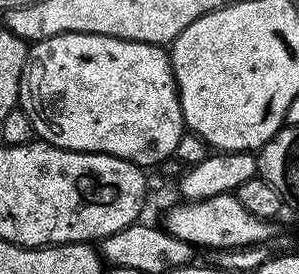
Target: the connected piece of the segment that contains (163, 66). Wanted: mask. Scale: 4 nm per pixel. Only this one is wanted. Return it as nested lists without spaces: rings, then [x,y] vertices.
[[[58,34],[30,43],[17,106],[29,116],[32,131],[49,145],[117,156],[140,168],[158,167],[168,161],[185,133],[171,55],[154,42],[134,42],[104,34]]]

